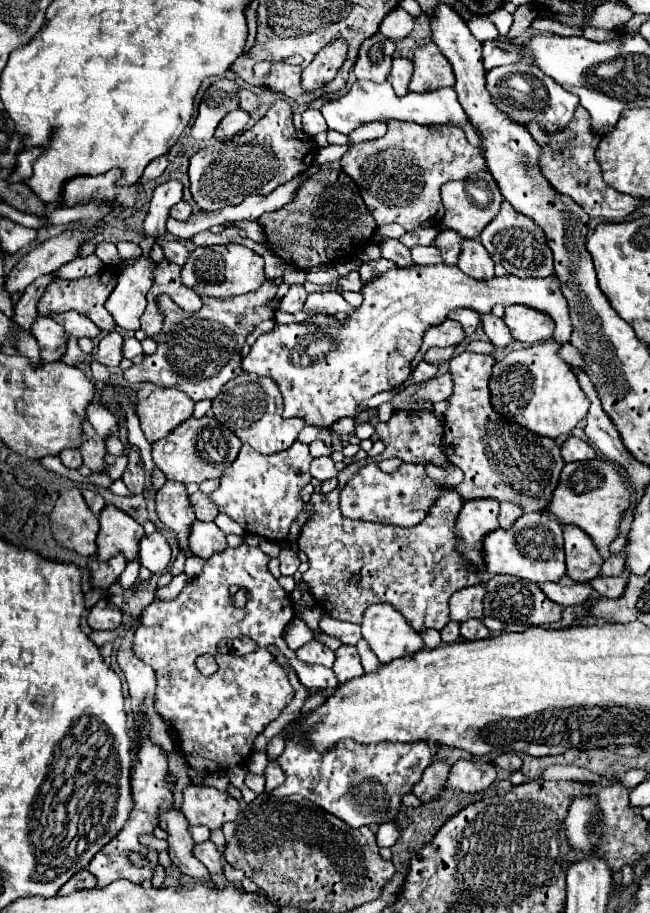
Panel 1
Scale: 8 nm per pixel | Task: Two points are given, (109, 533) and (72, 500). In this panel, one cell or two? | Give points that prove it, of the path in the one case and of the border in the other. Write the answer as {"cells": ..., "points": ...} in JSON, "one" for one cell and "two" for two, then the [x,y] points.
{"cells":"two","points":[[94,558],[95,554],[97,553],[96,537],[98,536],[98,531],[100,530],[99,516]]}

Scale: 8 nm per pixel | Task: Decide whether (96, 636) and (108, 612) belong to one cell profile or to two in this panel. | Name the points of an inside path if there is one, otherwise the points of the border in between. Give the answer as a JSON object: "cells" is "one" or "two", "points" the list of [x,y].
{"cells":"two","points":[[94,630],[114,630],[122,624]]}

